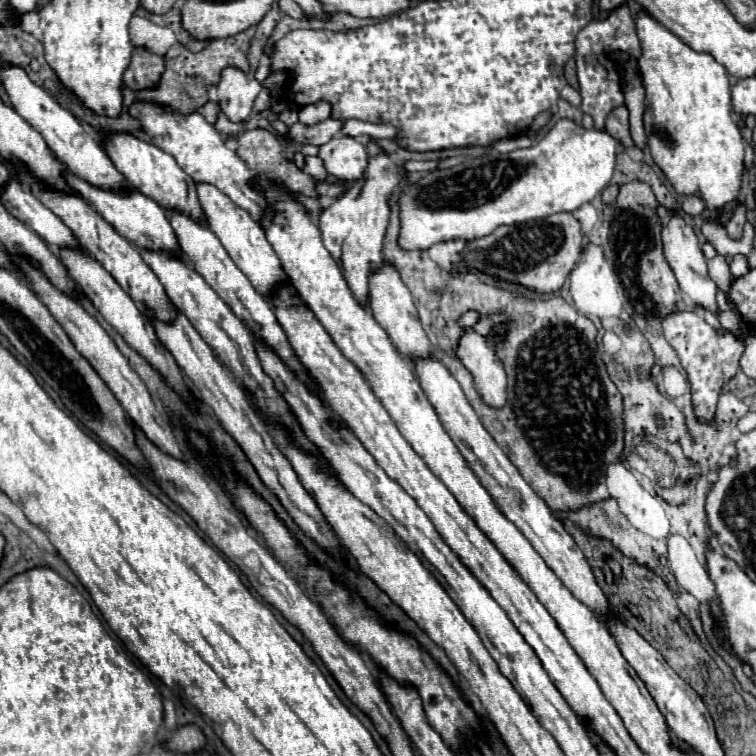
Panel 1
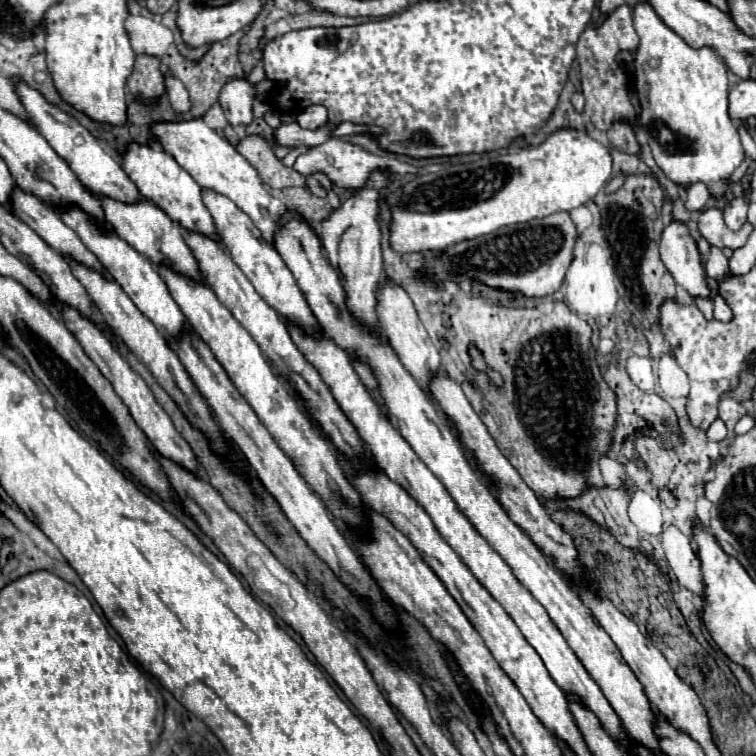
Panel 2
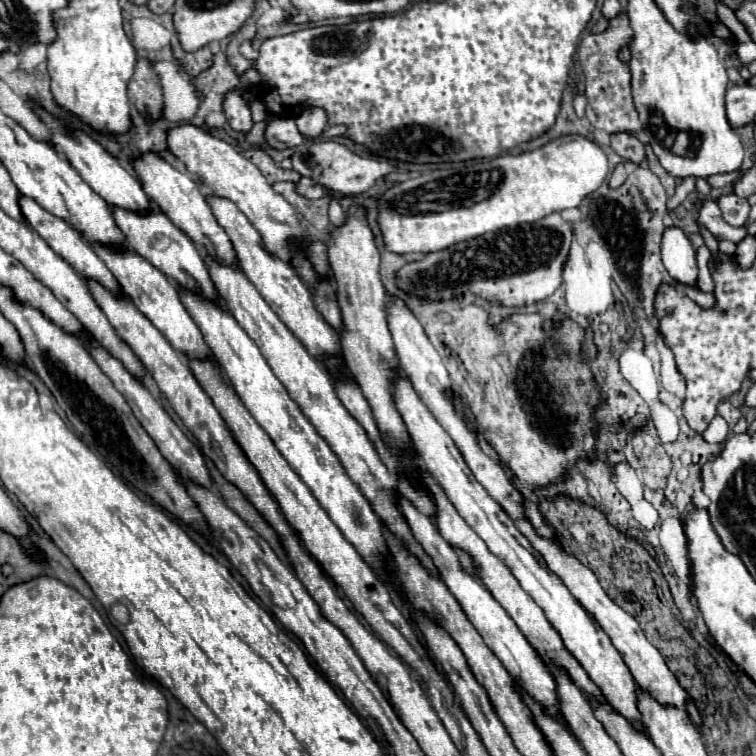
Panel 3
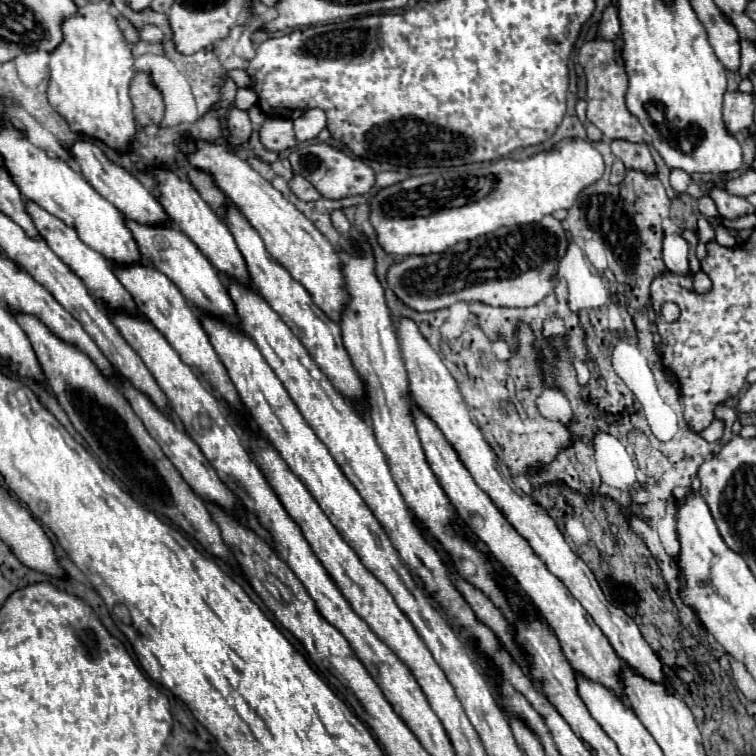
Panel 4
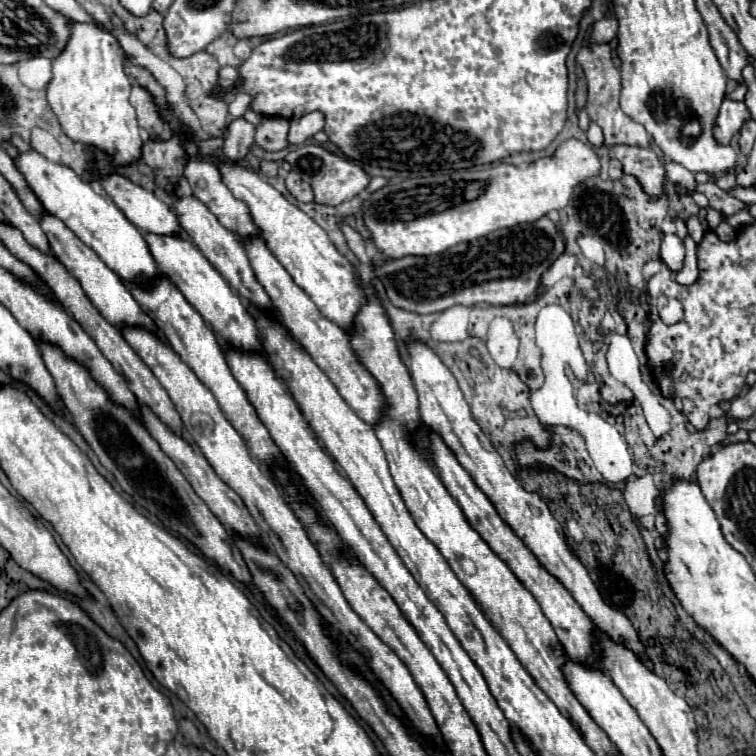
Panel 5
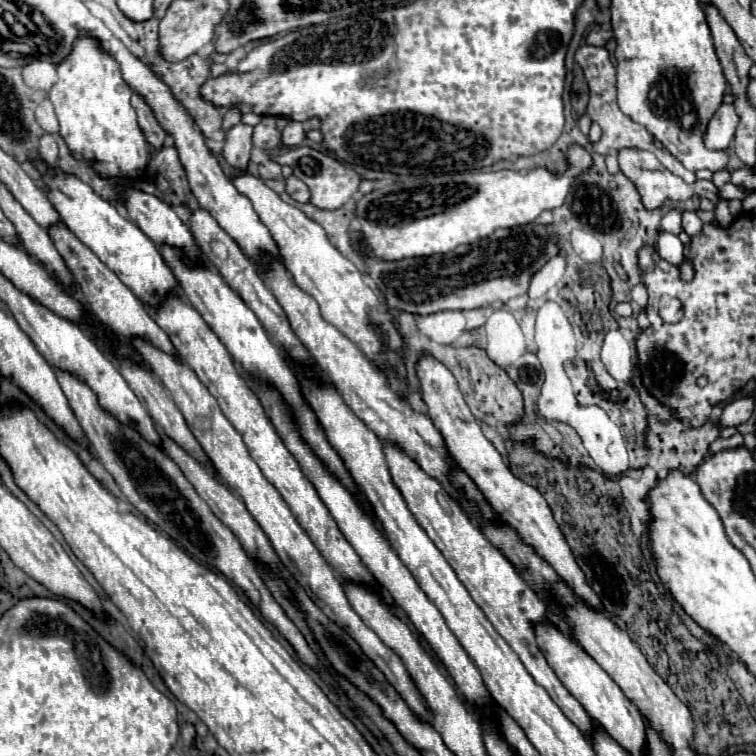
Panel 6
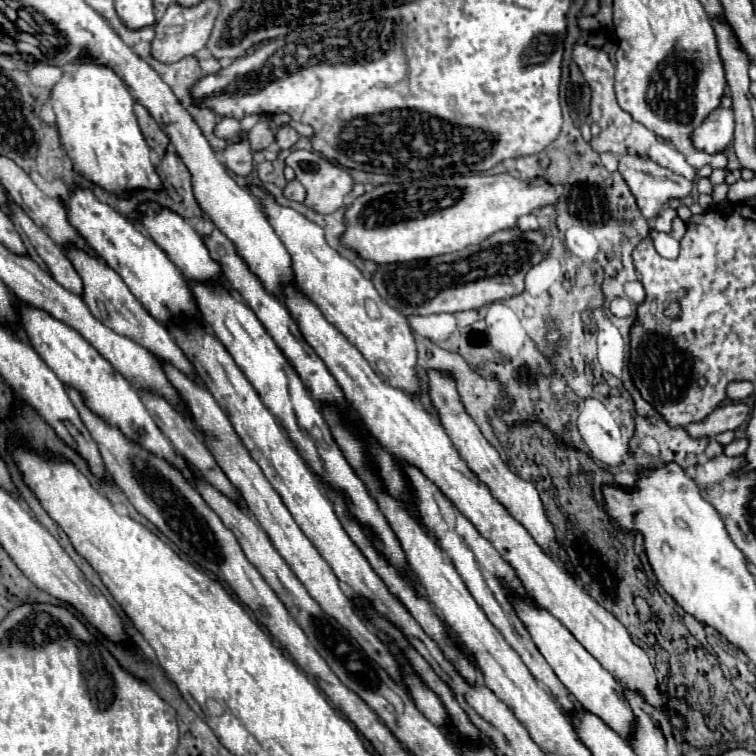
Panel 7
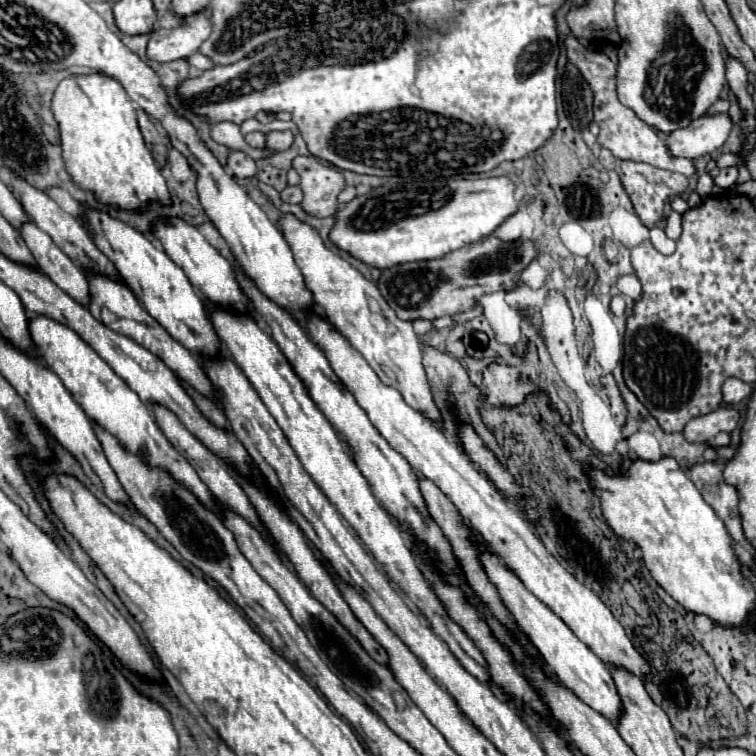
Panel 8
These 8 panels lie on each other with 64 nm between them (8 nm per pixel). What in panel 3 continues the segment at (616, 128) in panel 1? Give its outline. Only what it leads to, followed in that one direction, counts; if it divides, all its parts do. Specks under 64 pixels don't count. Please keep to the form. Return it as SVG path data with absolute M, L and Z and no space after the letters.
M616 132L610 136L610 146L616 154L620 154L622 158L634 162L634 164L644 164L646 162L646 154L644 154L644 144L640 144L634 134L630 132Z

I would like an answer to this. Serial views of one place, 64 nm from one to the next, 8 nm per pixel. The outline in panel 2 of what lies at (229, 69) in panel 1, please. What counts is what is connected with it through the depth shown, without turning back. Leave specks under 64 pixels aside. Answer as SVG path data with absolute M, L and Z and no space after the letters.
M232 78L220 90L220 106L226 114L226 120L232 126L252 122L252 102L256 96L256 86L248 78Z

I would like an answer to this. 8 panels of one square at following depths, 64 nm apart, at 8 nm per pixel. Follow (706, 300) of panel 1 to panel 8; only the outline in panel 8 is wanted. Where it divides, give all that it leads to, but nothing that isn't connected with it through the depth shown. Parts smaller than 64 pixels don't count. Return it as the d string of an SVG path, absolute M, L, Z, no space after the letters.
M650 228L650 240L652 240L654 248L656 248L660 254L664 254L664 256L674 254L674 250L676 250L676 242L670 240L670 238L664 234L664 230L660 230L660 228Z

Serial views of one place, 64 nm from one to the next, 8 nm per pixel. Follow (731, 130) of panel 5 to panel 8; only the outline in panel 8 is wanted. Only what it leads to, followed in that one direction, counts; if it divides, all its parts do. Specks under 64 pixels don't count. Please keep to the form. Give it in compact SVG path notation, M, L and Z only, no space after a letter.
M728 114L704 116L692 122L692 126L672 132L668 136L668 148L672 150L672 154L680 154L694 160L720 150L728 140L730 130L732 118Z

